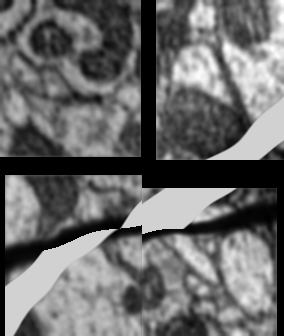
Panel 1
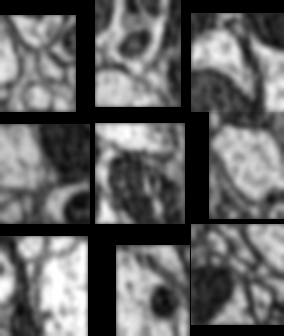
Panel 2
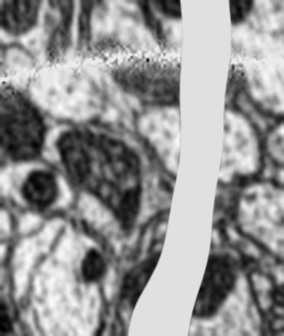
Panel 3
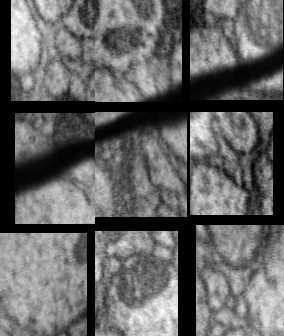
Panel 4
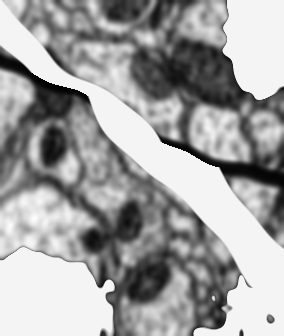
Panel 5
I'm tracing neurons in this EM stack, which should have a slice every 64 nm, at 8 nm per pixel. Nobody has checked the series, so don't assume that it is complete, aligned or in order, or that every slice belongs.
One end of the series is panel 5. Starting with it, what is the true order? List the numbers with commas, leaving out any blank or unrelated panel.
5, 1, 4, 2, 3

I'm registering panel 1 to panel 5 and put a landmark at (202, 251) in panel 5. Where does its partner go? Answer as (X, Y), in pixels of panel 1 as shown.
(231, 312)

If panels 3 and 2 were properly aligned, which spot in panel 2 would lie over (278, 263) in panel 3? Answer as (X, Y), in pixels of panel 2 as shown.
(282, 276)

